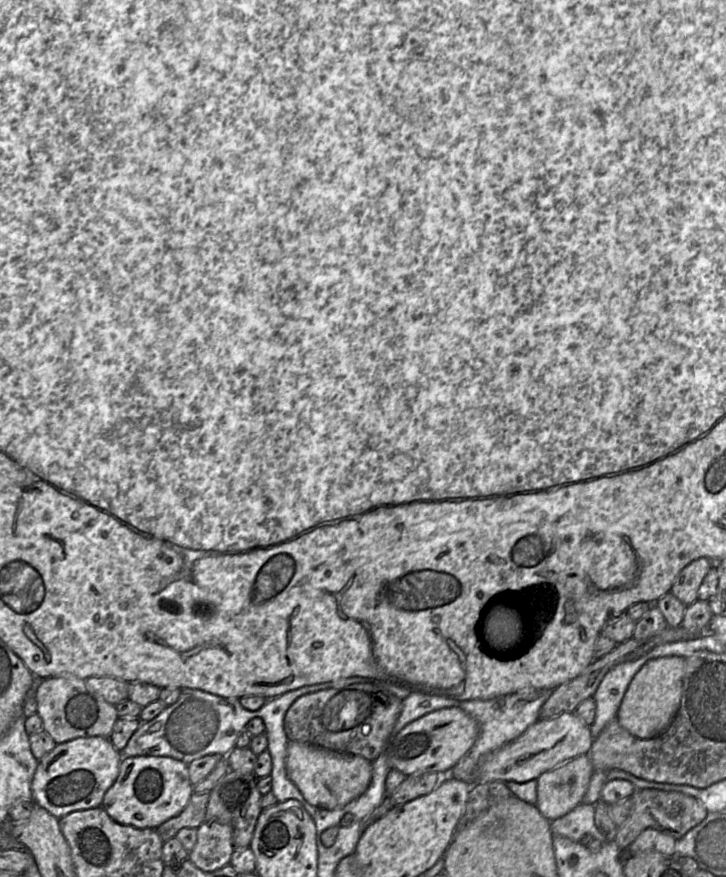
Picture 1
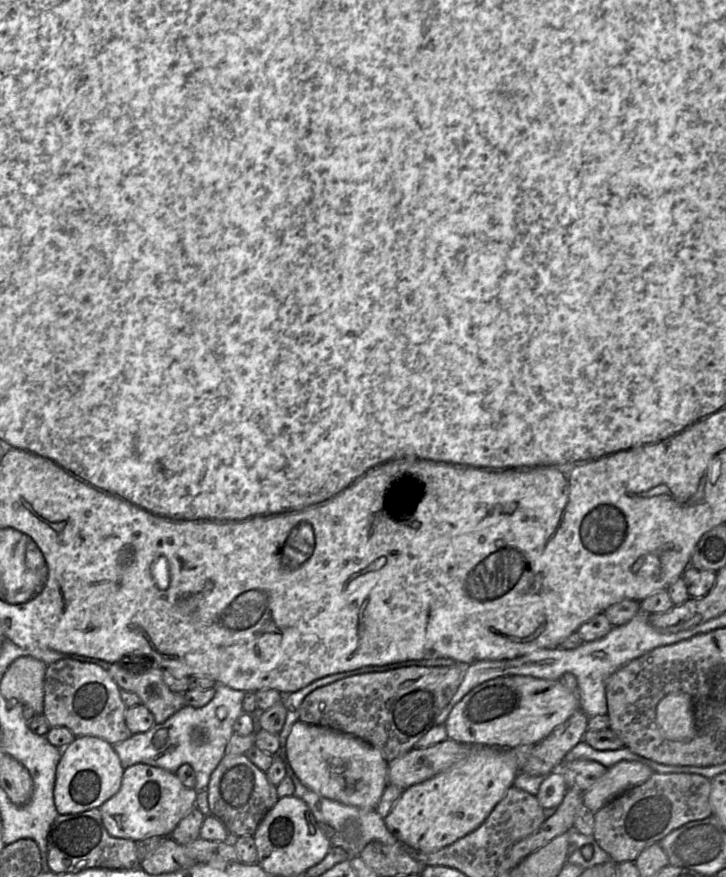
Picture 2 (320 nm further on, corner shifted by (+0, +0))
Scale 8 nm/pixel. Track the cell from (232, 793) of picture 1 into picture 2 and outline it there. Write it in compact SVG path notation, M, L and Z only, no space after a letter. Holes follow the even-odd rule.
M224 755L212 772L206 791L209 809L236 836L252 835L267 812L279 799L276 786L267 779L264 771L243 755Z

